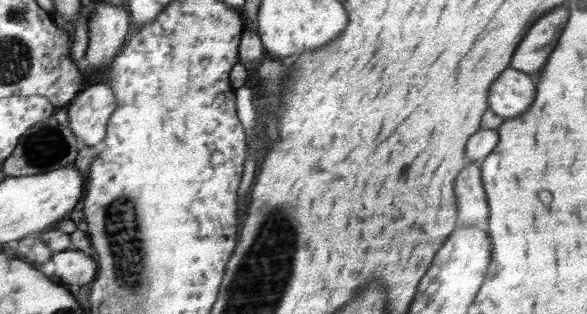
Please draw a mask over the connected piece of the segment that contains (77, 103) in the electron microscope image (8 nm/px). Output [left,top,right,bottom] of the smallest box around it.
[68,83,118,147]

